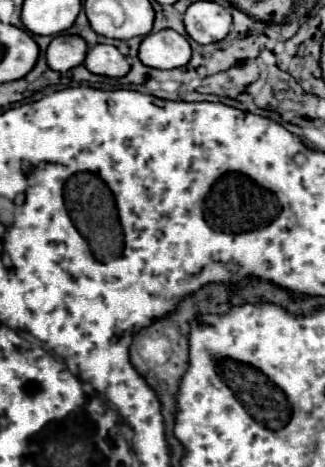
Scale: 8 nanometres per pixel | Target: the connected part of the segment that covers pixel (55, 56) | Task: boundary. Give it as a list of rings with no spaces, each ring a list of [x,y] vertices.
[[[57,35],[49,43],[45,59],[53,71],[69,71],[83,63],[87,49],[87,43],[79,35]]]

